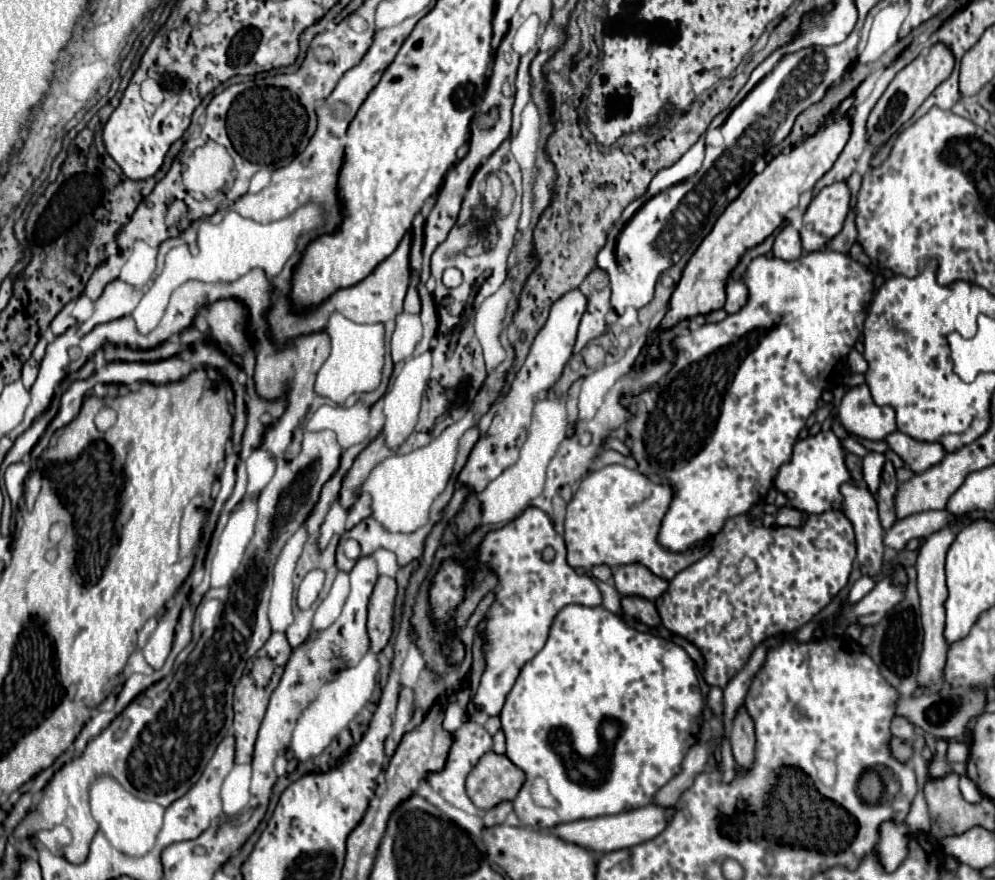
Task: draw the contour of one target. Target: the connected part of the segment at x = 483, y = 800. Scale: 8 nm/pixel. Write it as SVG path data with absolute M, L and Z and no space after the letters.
M487 752L467 776L467 796L477 808L491 810L499 802L513 800L523 782L525 772L519 770L509 758Z

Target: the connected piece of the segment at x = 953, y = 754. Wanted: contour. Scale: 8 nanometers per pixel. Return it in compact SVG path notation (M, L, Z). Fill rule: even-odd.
M951 742L947 758L949 758L949 762L967 762L969 746L965 742Z

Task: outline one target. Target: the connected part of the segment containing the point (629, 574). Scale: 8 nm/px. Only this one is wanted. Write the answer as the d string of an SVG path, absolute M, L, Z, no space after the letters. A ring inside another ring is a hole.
M629 564L615 568L615 588L621 596L643 596L645 600L655 602L665 590L667 580L651 574L641 564Z

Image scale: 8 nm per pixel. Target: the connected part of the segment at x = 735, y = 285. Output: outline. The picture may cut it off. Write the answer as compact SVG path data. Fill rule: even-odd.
M737 280L727 282L727 302L725 302L727 314L739 312L739 308L747 304L747 298L749 298L749 290L743 282L737 282Z

